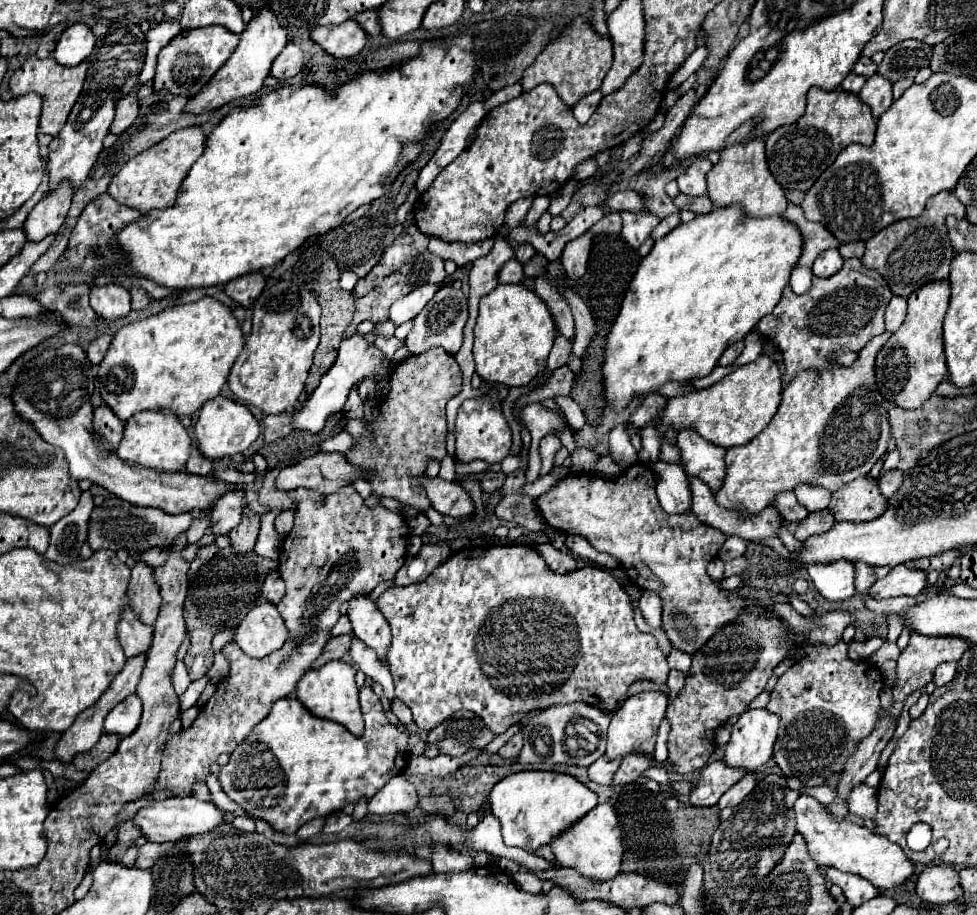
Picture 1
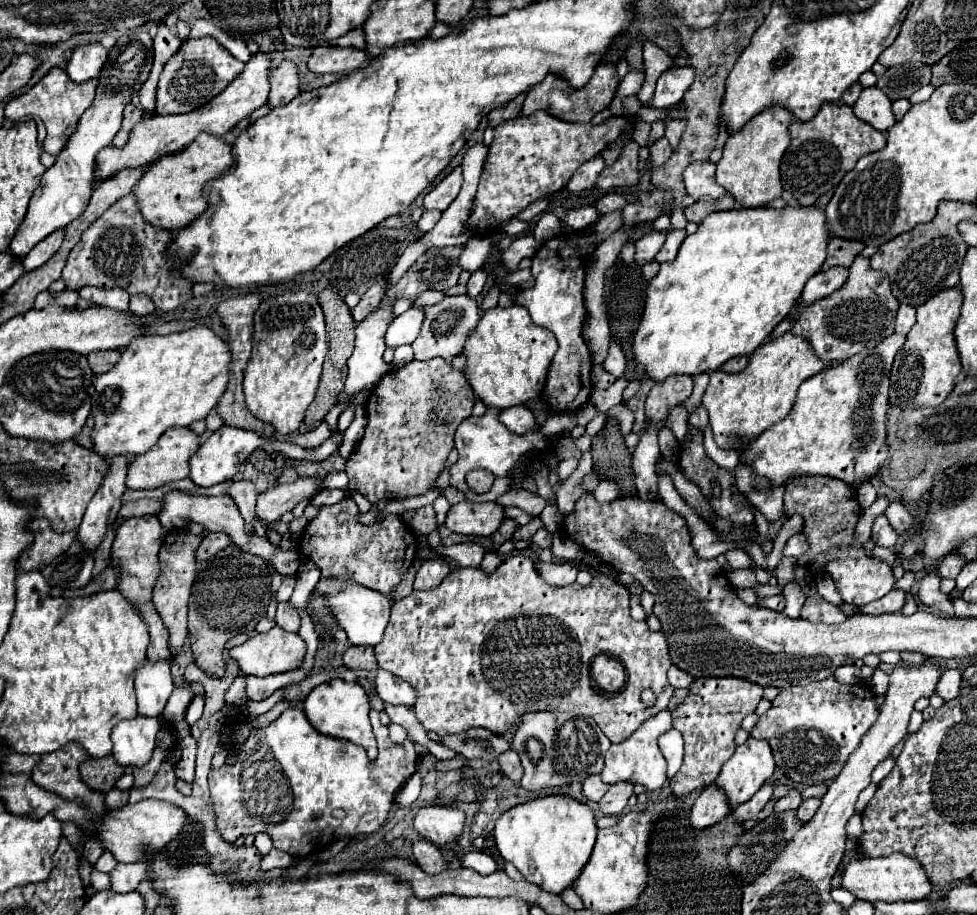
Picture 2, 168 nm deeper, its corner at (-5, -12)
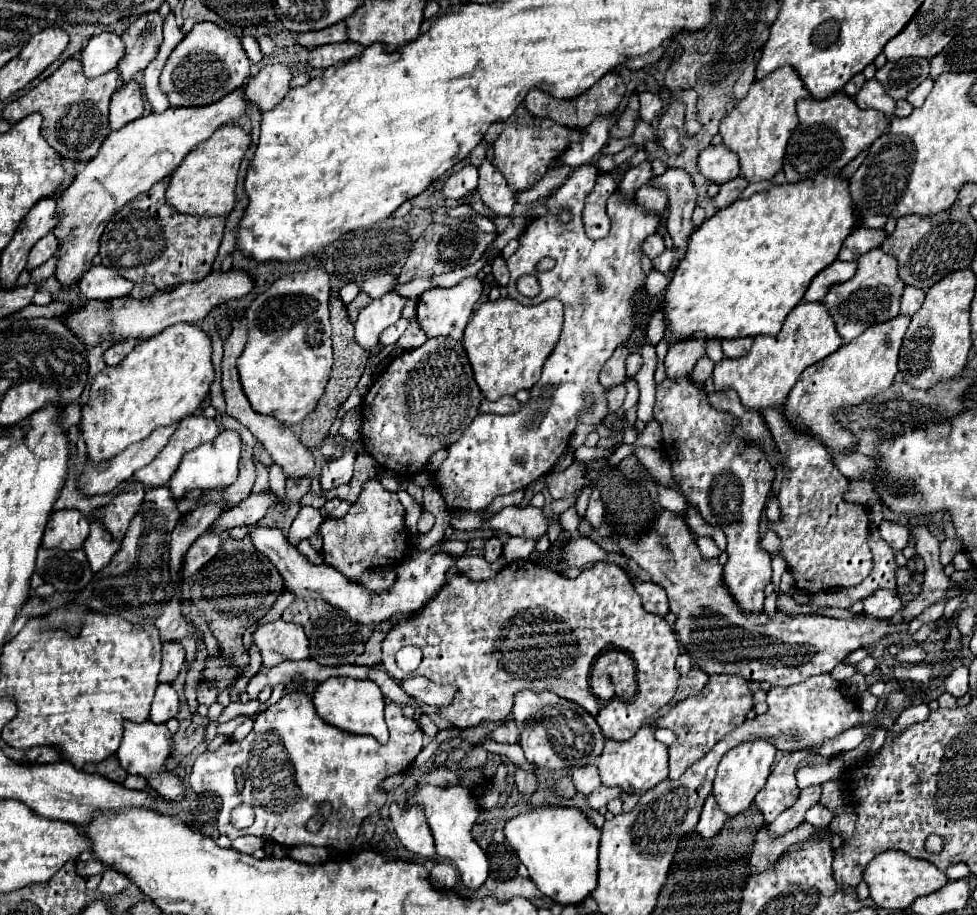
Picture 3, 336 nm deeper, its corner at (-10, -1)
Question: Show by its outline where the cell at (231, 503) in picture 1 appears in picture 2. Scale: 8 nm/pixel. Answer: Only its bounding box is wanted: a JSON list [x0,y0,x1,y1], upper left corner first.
[196,532,230,560]

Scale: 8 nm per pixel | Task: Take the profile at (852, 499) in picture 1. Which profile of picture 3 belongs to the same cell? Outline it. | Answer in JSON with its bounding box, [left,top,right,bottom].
[879,521,909,549]

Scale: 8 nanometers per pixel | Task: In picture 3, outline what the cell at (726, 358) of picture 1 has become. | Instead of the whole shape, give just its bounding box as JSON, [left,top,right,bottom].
[721,337,753,359]

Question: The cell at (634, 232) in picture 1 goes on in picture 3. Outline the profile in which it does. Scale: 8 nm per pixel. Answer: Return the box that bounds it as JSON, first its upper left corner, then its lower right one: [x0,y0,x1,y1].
[643,235,665,259]

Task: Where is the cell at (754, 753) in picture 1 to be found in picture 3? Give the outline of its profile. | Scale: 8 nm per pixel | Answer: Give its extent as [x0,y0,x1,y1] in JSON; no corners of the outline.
[713,739,777,815]

